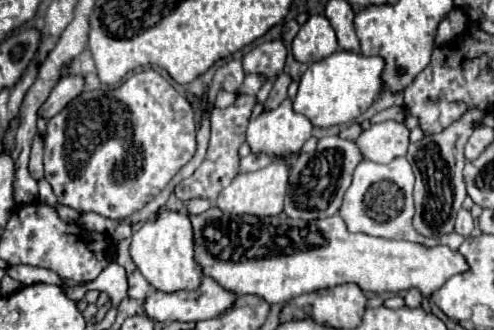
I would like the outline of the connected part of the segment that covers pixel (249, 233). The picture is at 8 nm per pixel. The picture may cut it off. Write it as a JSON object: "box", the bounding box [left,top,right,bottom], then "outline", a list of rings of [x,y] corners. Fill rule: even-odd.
{"box":[191,206,467,304],"outline":[[[211,206],[205,214],[191,218],[195,232],[195,258],[203,266],[205,276],[215,278],[225,290],[243,296],[255,294],[267,300],[269,304],[285,304],[289,298],[299,294],[309,294],[323,288],[333,288],[345,282],[357,284],[363,292],[375,294],[397,294],[403,290],[417,288],[423,296],[431,296],[439,290],[451,276],[465,272],[467,260],[445,244],[423,246],[407,240],[387,240],[367,234],[353,234],[347,230],[339,214],[323,220],[293,220],[285,214],[275,218],[257,218],[257,216],[233,216]]]}

